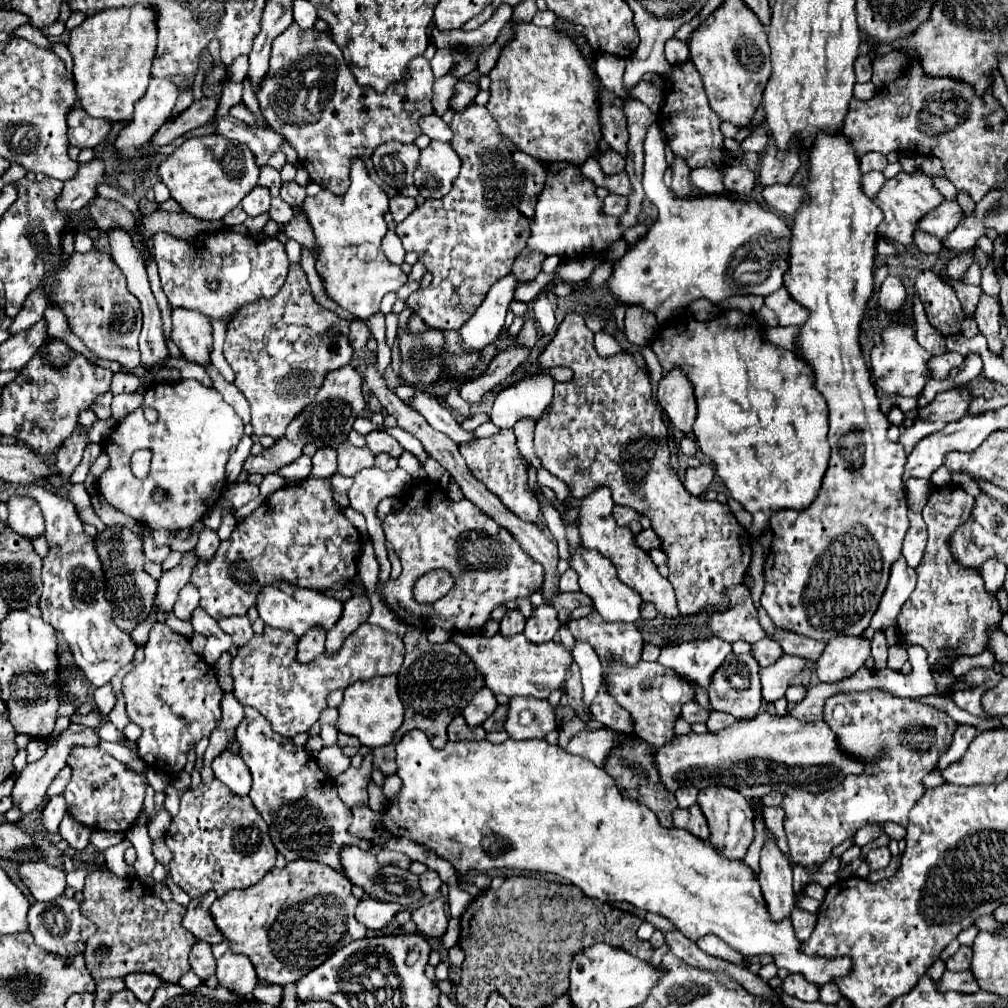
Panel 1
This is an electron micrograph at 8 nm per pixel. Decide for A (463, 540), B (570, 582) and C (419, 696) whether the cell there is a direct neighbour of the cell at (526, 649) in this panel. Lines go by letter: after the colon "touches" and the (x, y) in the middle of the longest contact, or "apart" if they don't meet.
A: touches (463, 630)
B: apart
C: touches (469, 659)

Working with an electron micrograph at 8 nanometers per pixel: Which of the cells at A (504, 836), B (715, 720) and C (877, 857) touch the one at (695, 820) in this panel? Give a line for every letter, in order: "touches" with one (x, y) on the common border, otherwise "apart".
A: touches (691, 833)
B: apart
C: apart

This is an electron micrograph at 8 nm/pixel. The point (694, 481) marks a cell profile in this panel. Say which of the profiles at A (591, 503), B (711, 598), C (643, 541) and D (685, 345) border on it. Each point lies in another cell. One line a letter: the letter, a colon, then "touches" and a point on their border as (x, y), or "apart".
A: apart
B: touches (687, 489)
C: apart
D: touches (712, 464)

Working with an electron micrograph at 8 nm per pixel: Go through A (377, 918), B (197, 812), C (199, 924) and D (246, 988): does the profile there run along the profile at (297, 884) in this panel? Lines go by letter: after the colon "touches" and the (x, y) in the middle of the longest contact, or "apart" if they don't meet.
A: touches (356, 919)
B: touches (249, 886)
C: touches (213, 919)
D: touches (248, 958)

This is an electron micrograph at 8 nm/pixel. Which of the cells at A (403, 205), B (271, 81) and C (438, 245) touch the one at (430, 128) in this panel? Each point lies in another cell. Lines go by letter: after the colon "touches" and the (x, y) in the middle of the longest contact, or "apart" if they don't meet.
A: apart
B: touches (422, 118)
C: touches (451, 131)

